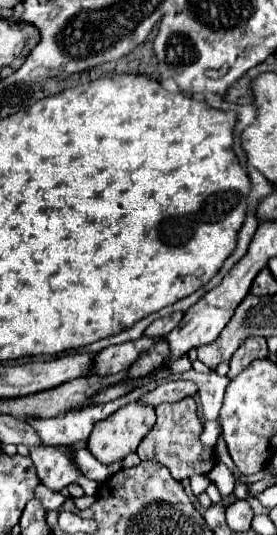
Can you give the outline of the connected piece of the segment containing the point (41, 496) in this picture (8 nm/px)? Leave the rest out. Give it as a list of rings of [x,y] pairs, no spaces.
[[[37,486],[35,498],[41,500],[42,505],[47,510],[57,511],[65,501],[65,497],[59,492],[53,492],[45,486]]]

